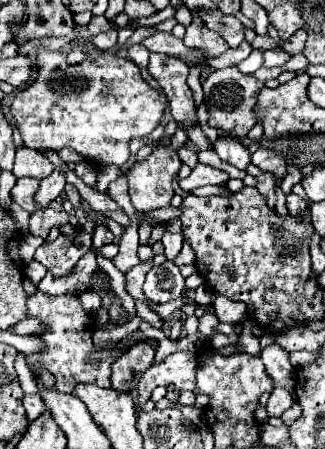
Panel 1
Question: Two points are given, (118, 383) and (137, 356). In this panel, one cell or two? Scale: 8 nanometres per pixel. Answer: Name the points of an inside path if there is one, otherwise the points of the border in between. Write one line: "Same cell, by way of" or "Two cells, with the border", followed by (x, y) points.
Same cell, by way of (125, 370)

